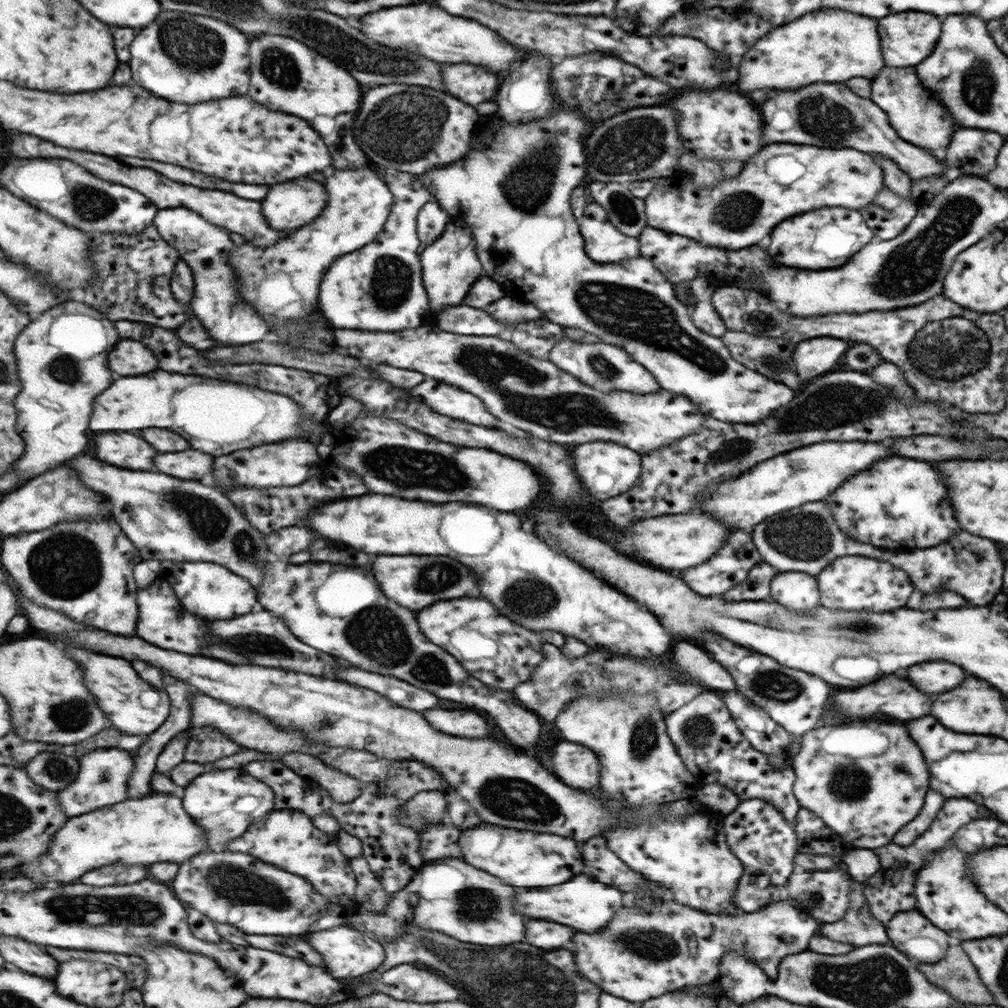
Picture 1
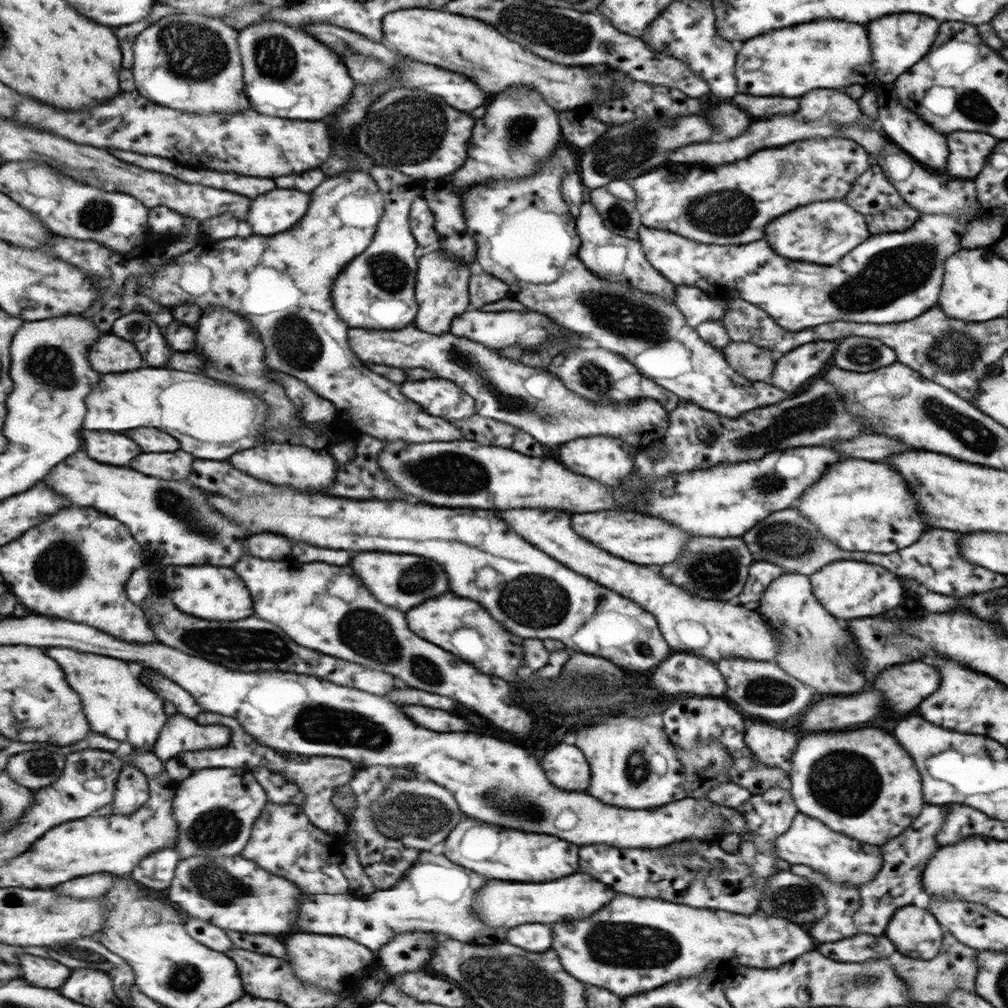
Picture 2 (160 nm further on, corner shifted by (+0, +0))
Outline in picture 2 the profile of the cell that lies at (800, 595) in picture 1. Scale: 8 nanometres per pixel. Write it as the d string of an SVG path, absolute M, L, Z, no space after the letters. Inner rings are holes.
M783 574L772 580L763 591L762 598L750 606L775 626L779 636L785 636L773 661L791 677L810 685L818 698L859 693L868 687L863 678L865 661L857 652L859 648L845 622L835 622L835 617L815 598L811 586L807 576Z

